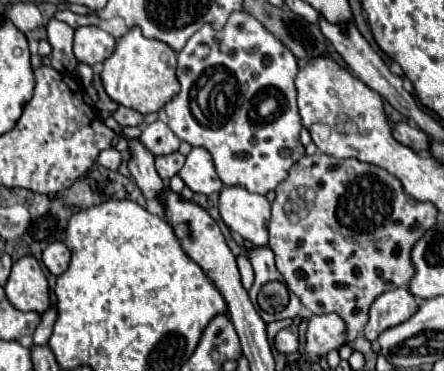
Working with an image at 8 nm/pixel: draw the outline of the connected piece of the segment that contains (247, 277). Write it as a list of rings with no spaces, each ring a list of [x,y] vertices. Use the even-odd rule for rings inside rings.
[[[242,253],[242,255],[238,255],[238,269],[240,269],[240,275],[242,275],[242,285],[246,287],[246,289],[250,289],[252,287],[252,281],[254,281],[254,273],[252,273],[252,265],[250,265],[250,261],[248,261],[248,257]]]

